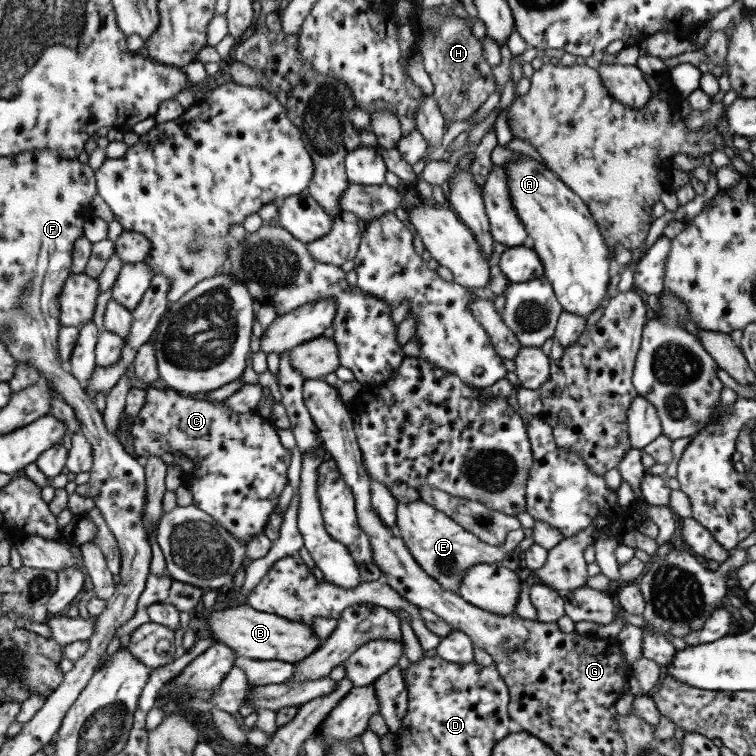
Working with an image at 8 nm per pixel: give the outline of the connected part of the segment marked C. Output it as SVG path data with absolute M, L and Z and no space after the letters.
M149 387L144 392L146 402L130 426L132 447L137 458L142 460L147 456L159 456L165 467L179 466L183 483L191 492L192 504L206 512L219 526L245 545L263 531L287 482L290 450L279 442L274 425L254 410L245 413L229 412L223 401L195 400L170 388Z

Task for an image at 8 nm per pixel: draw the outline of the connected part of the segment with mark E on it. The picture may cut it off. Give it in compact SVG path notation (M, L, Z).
M420 499L396 504L396 528L399 538L405 543L414 561L449 592L458 592L464 572L475 564L498 564L518 546L523 539L522 528L509 530L501 546L491 546L479 540L474 534L463 530L454 520L436 511L430 504Z

